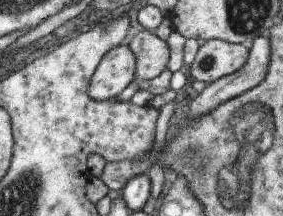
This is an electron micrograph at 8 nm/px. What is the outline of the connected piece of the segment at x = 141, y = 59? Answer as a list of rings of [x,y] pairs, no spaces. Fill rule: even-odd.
[[[144,30],[134,35],[128,46],[135,56],[136,80],[153,79],[166,69],[169,59],[169,48],[158,39],[154,32]]]

